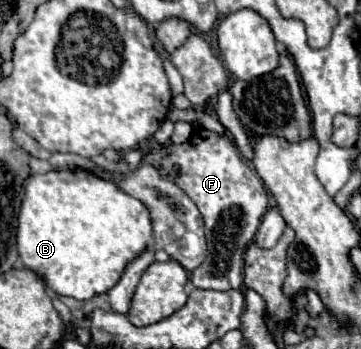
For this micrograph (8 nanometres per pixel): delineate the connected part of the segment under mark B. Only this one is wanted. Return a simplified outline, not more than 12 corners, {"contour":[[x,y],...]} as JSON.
{"contour":[[81,169],[29,175],[17,251],[47,289],[107,293],[149,211]]}

